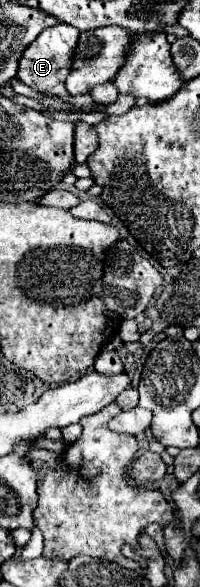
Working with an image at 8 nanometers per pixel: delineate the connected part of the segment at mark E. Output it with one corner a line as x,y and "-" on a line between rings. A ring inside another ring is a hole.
58,23
54,27
48,27
44,29
24,51
24,55
20,57
20,67
18,67
18,79
36,89
36,91
42,91
42,93
48,93
48,95
56,95
56,97
68,97
68,91
66,91
66,77
68,77
68,71
72,69
72,55
74,55
74,49
76,49
76,43
78,43
78,35
80,31
76,31
76,27
72,25
64,25
64,23

